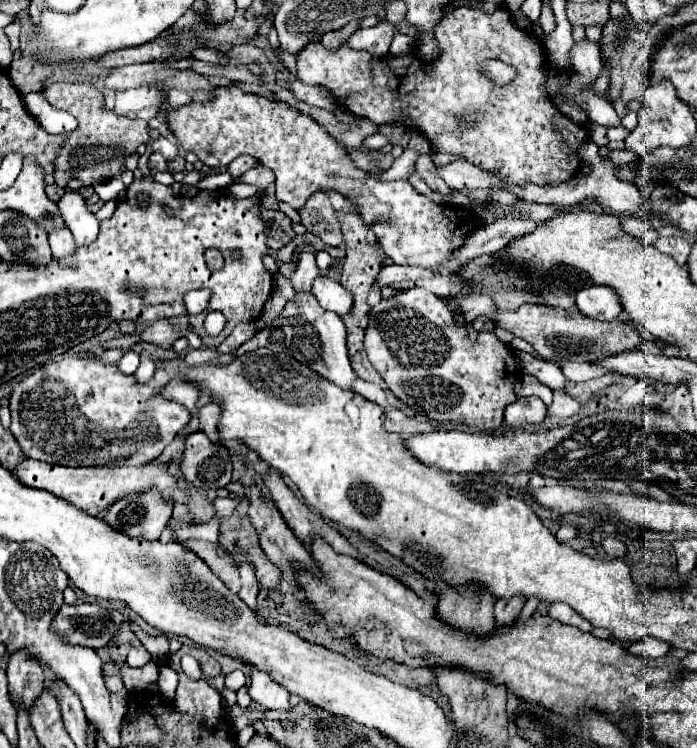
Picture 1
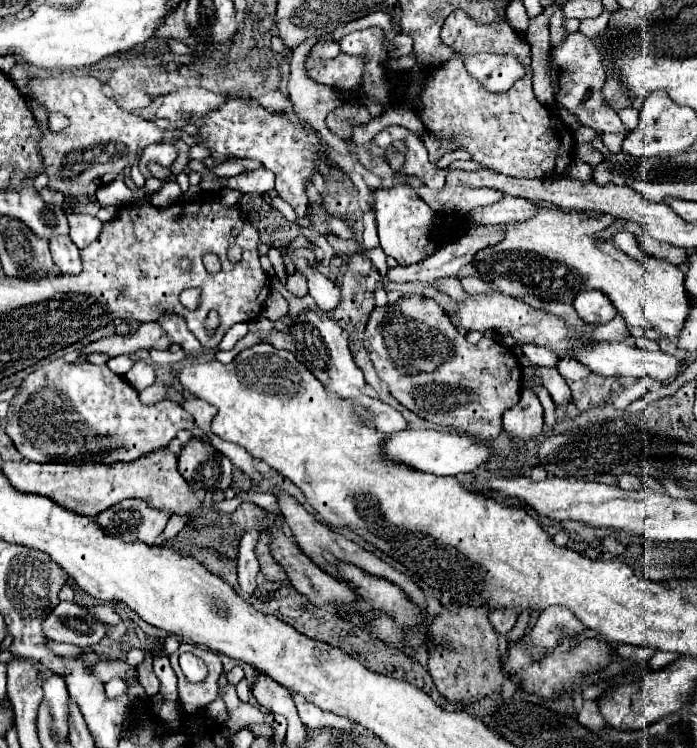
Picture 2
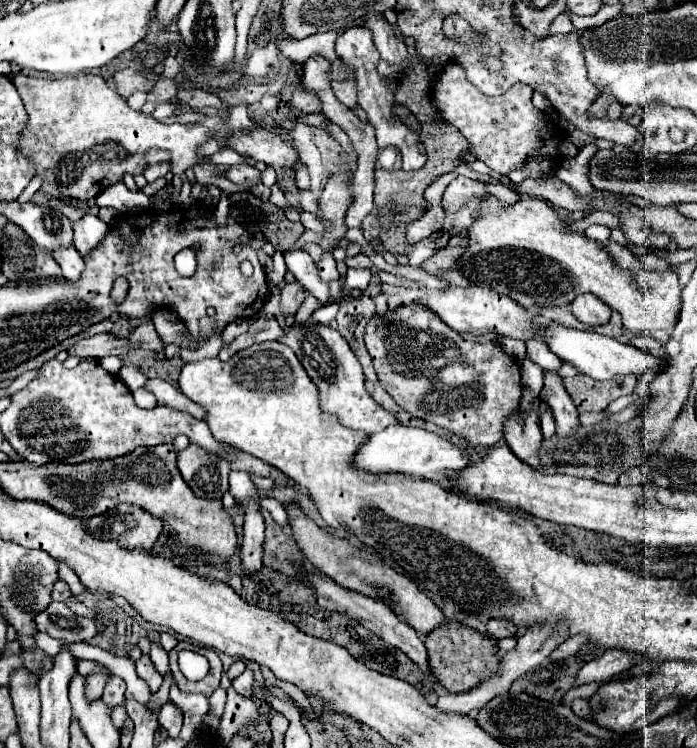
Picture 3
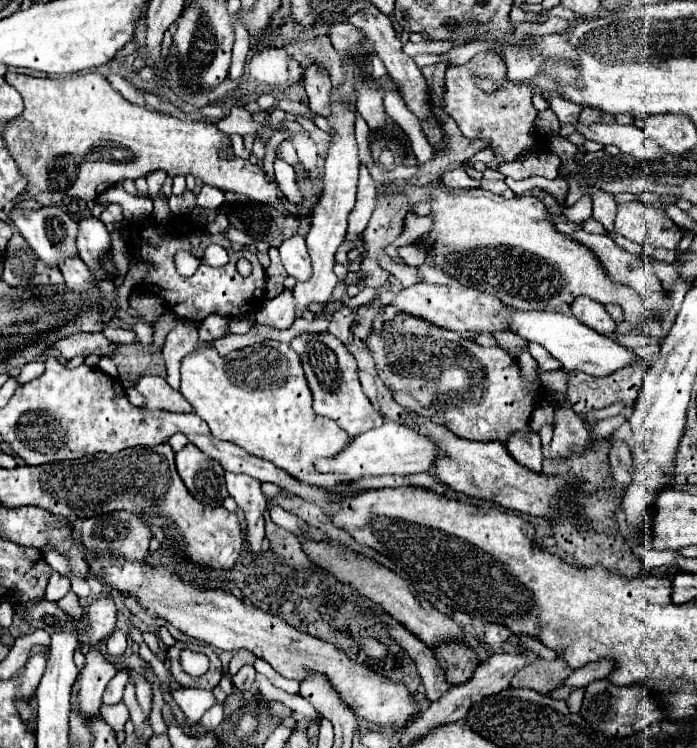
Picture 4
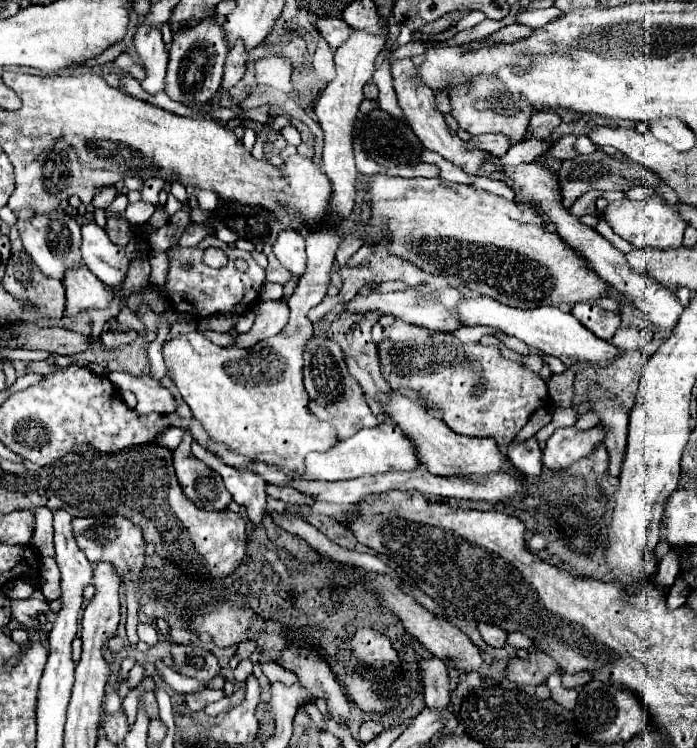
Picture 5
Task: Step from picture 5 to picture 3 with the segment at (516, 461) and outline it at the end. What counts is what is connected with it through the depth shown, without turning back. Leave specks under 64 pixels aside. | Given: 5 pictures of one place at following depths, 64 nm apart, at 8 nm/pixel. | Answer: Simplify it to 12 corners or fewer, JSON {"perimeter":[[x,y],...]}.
{"perimeter":[[522,360],[522,402],[504,422],[510,450],[540,468],[544,372]]}

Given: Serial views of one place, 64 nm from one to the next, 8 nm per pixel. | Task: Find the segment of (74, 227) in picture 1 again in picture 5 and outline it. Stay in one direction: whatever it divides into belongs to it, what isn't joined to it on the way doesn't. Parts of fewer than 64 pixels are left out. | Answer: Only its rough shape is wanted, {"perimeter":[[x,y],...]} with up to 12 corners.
{"perimeter":[[96,222],[82,226],[82,262],[108,286],[118,286],[146,242],[126,252]]}

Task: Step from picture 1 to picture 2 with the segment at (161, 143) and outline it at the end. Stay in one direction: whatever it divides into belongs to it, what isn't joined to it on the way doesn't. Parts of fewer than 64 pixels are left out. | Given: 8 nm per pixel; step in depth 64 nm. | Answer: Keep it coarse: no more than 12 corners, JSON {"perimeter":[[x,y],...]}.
{"perimeter":[[170,142],[146,146],[140,158],[140,170],[148,178],[150,160],[170,168],[178,156]]}

